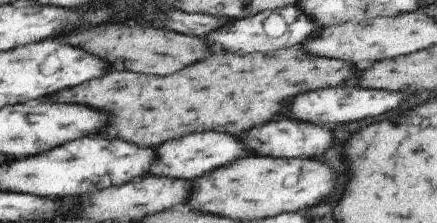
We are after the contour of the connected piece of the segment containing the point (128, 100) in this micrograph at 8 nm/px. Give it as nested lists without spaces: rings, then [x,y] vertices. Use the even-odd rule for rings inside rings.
[[[299,45],[278,49],[274,53],[266,52],[266,55],[263,53],[238,55],[238,53],[224,53],[218,49],[206,59],[166,77],[140,75],[140,73],[128,73],[128,71],[110,71],[112,67],[107,68],[104,75],[100,75],[100,79],[90,79],[76,87],[66,87],[58,93],[48,95],[46,99],[54,103],[84,105],[98,111],[102,109],[110,111],[114,115],[114,119],[110,121],[114,123],[110,123],[110,127],[104,131],[106,135],[98,131],[100,137],[104,139],[118,137],[118,139],[126,139],[128,143],[140,145],[141,148],[150,149],[158,147],[164,141],[188,135],[192,131],[222,131],[230,135],[242,135],[244,131],[258,127],[270,121],[272,117],[276,117],[278,113],[282,113],[288,99],[292,99],[294,95],[353,82],[354,71],[360,67],[337,59],[314,57],[302,51]]]

